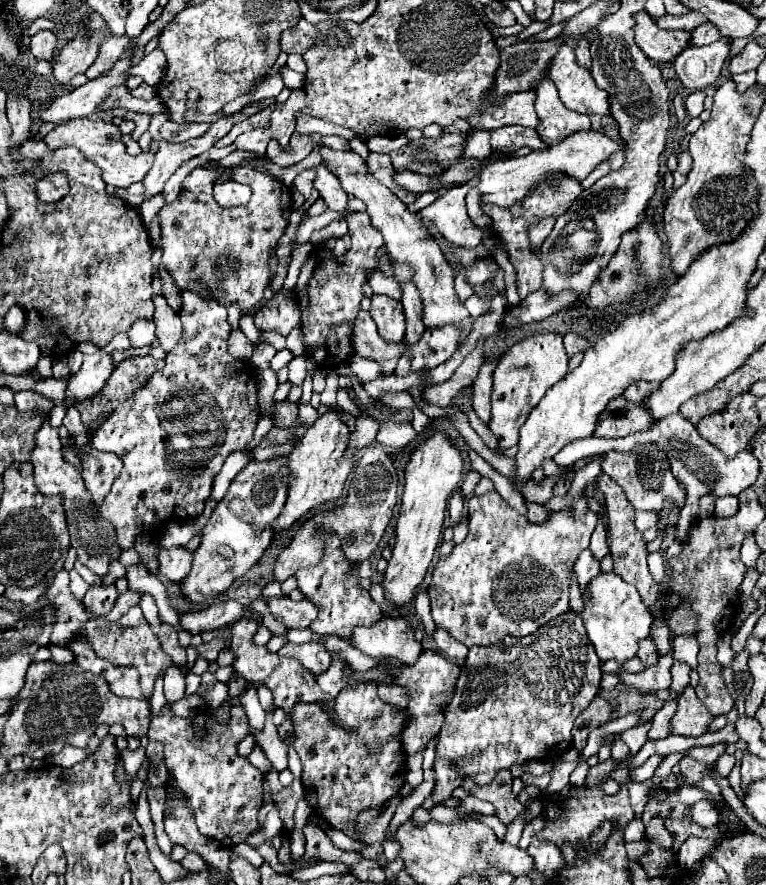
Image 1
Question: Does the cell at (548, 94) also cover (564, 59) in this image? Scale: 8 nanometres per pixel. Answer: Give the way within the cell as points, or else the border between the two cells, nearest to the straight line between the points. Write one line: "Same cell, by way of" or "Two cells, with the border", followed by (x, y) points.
Two cells, with the border (544, 77), (549, 79), (558, 88), (562, 103), (570, 111), (577, 111), (589, 116)

